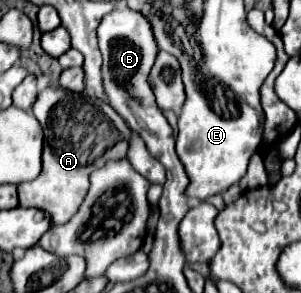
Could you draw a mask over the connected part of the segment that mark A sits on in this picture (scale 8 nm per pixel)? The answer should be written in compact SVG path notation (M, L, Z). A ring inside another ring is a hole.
M48 87L38 95L32 113L44 127L44 153L42 153L42 173L28 183L18 185L20 207L38 207L52 215L52 225L60 225L74 217L88 193L90 173L104 167L108 161L126 159L128 143L132 139L132 129L128 123L104 101L104 105L92 107L90 101L84 107L82 95L74 95L62 87Z

